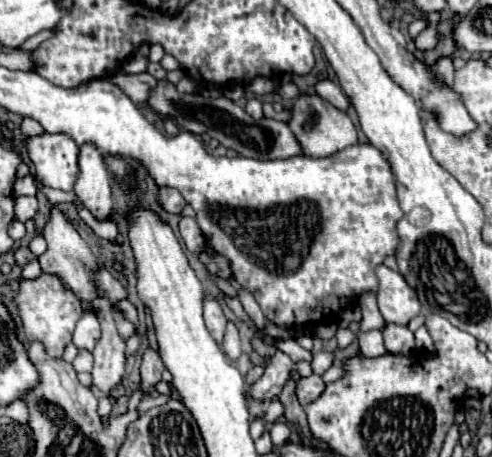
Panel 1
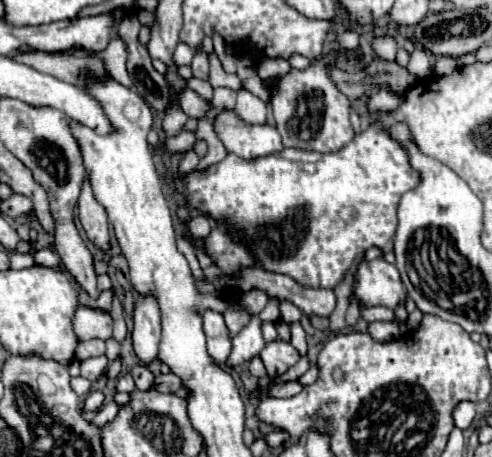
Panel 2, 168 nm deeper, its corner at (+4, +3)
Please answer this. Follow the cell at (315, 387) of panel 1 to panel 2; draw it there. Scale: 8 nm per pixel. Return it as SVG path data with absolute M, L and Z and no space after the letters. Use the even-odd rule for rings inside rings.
M298 380L294 382L280 382L280 384L274 384L270 388L270 396L276 396L276 398L290 398L290 396L296 396L302 392L302 384Z

